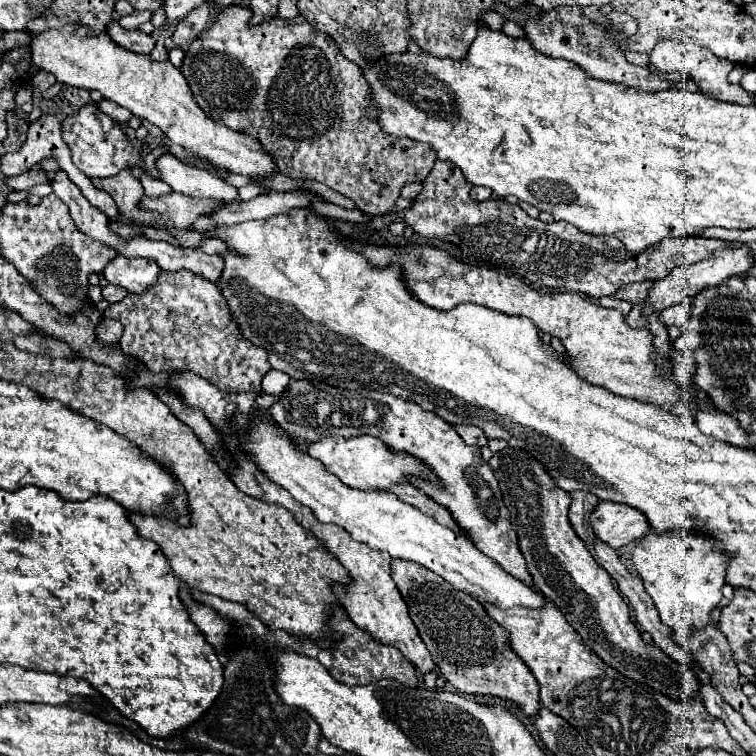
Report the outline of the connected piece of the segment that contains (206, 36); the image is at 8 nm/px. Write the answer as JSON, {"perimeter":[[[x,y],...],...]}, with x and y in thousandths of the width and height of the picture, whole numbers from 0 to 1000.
{"perimeter":[[[302,8],[294,19],[283,21],[278,37],[249,61],[241,98],[262,140],[286,161],[312,175],[339,180],[349,198],[362,206],[370,230],[426,241],[466,262],[481,283],[508,286],[521,272],[534,243],[561,241],[577,214],[574,198],[566,190],[505,175],[500,159],[489,153],[489,143],[497,138],[489,132],[489,111],[476,90],[455,79],[437,48],[426,42],[415,45],[415,37],[402,21],[389,26],[360,24],[344,34],[331,34],[331,21],[331,11]]]}

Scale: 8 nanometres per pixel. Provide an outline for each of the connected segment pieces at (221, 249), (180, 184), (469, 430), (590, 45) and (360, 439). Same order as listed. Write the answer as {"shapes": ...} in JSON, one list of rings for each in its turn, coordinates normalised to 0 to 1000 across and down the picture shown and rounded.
{"shapes":[[[[276,315],[267,320],[265,331],[275,337],[294,339],[302,329],[302,325],[295,317]]],[[[228,204],[212,206],[209,225],[214,238],[235,257],[254,259],[254,262],[280,262],[296,270],[315,265],[315,251],[310,246],[280,233],[272,225],[249,222],[246,217],[235,214],[235,209]]],[[[601,561],[601,569],[611,577],[611,582],[616,585],[616,587],[627,587],[627,590],[643,590],[643,577],[640,577],[640,571],[635,569],[635,566],[630,566],[630,563],[611,563],[611,561]]],[[[743,8],[733,11],[728,16],[714,19],[709,26],[696,29],[696,50],[706,63],[712,63],[717,71],[730,74],[730,77],[746,77],[767,90],[772,90],[783,103],[799,106],[799,108],[812,108],[812,111],[825,111],[849,122],[860,119],[884,119],[892,116],[892,108],[884,108],[878,103],[870,103],[857,87],[839,87],[825,79],[825,71],[820,69],[817,58],[810,53],[812,42],[810,40],[796,40],[786,29],[770,21],[770,11],[765,8]]],[[[484,574],[466,577],[466,579],[431,577],[418,585],[407,585],[407,601],[423,608],[431,616],[431,622],[447,630],[455,640],[474,648],[513,648],[519,640],[537,638],[534,635],[537,627],[548,627],[556,632],[571,630],[558,611],[537,601],[521,601],[503,579],[484,577]]]]}

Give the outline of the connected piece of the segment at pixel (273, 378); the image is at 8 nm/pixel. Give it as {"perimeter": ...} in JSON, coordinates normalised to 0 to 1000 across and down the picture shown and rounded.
{"perimeter":[[[357,489],[347,503],[347,519],[352,521],[373,521],[378,511],[384,508],[384,500],[368,489]]]}

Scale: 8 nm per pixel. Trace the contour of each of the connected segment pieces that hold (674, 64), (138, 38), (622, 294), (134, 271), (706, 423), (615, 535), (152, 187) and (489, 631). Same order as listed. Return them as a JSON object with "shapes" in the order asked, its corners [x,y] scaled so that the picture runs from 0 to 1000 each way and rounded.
{"shapes":[[[[876,53],[860,69],[860,87],[865,87],[870,95],[905,95],[915,101],[915,106],[926,114],[926,119],[937,124],[939,130],[950,130],[955,135],[974,135],[974,138],[997,138],[997,124],[987,122],[979,111],[966,111],[960,106],[960,101],[968,93],[968,82],[958,77],[947,77],[944,71],[934,69],[931,63],[921,58],[905,58],[897,53]]],[[[143,32],[140,42],[146,45],[146,50],[156,61],[161,61],[161,63],[167,63],[172,69],[180,69],[180,71],[198,71],[204,58],[206,58],[206,53],[201,48],[188,45],[183,40],[164,40],[156,32]]],[[[841,373],[841,376],[831,376],[828,381],[820,381],[817,389],[812,389],[812,394],[817,397],[828,397],[833,399],[836,405],[839,402],[847,402],[854,397],[854,389],[857,389],[857,381],[862,378],[862,373]]],[[[153,339],[140,354],[138,368],[143,376],[167,381],[172,389],[196,386],[209,370],[212,354],[201,341],[167,341]]],[[[923,542],[921,561],[931,574],[939,574],[939,577],[952,579],[952,582],[958,582],[963,587],[971,587],[971,590],[992,593],[987,569],[979,563],[979,558],[974,553],[966,553],[963,548]]],[[[791,664],[780,680],[780,696],[786,706],[810,725],[820,725],[857,706],[854,683],[828,667]]],[[[188,230],[185,243],[190,249],[190,259],[217,259],[217,257],[225,257],[225,249],[214,238],[198,235],[196,230]]],[[[519,741],[519,767],[534,788],[542,804],[542,817],[590,902],[611,918],[675,926],[683,929],[696,947],[712,944],[712,902],[706,899],[701,884],[672,857],[672,839],[653,820],[648,820],[638,799],[614,783],[601,780],[598,772],[566,751],[542,746],[542,741]]]]}

